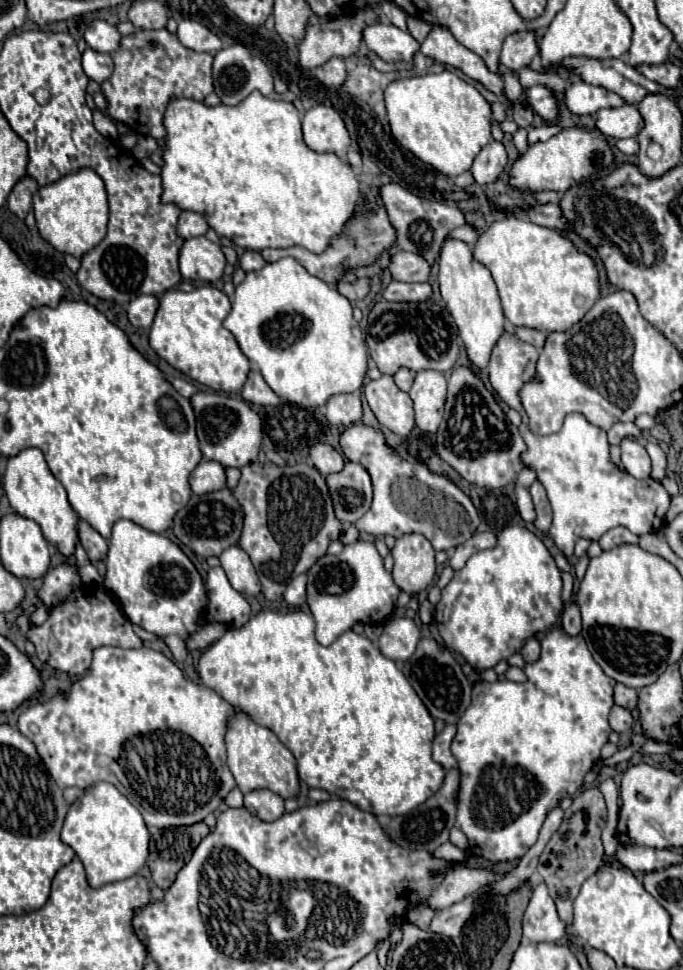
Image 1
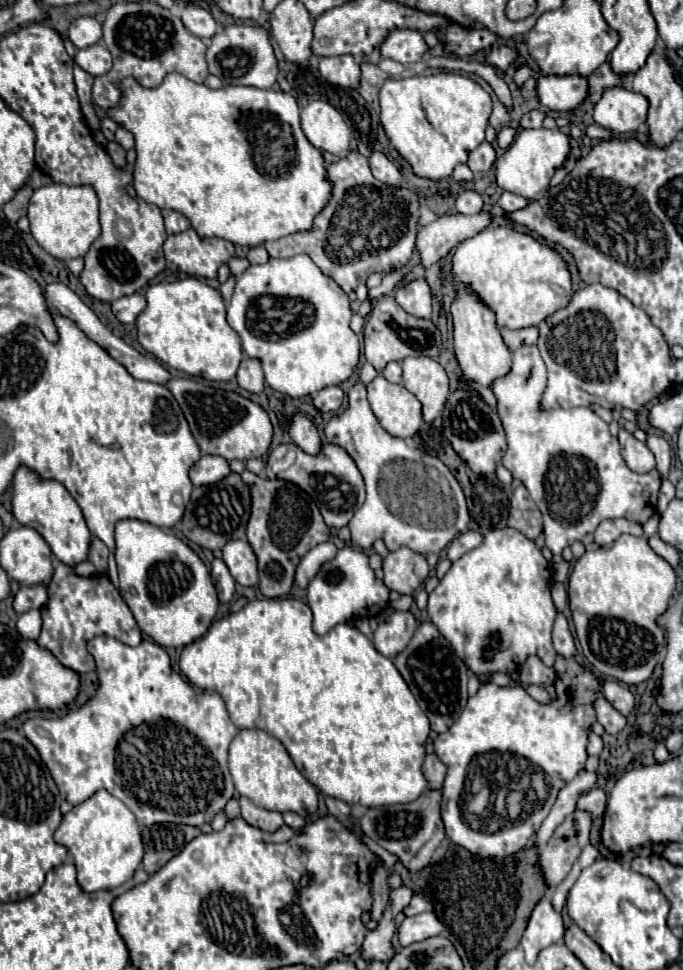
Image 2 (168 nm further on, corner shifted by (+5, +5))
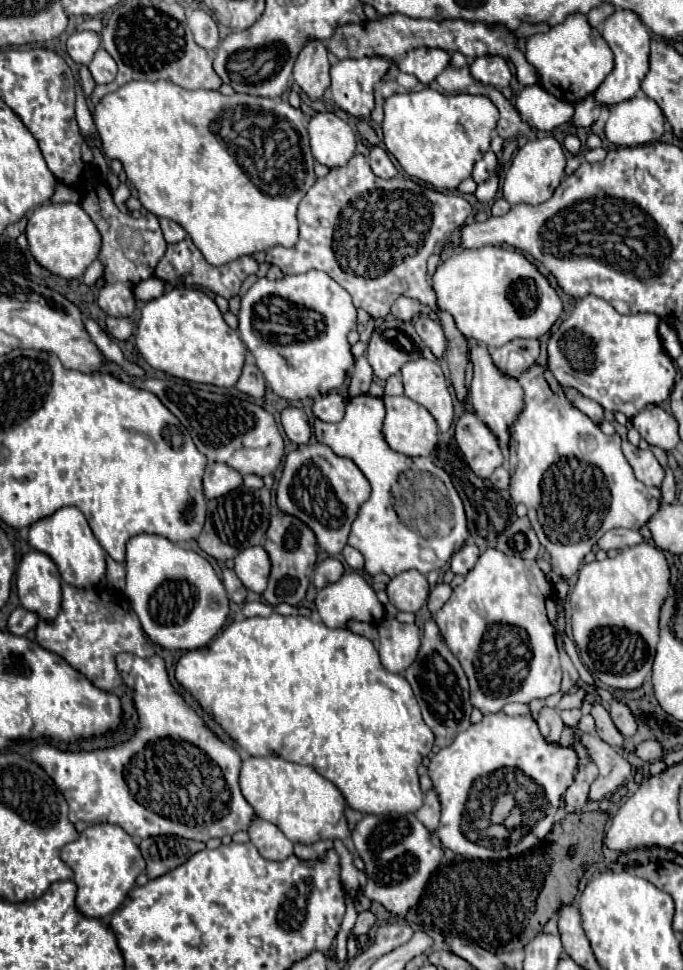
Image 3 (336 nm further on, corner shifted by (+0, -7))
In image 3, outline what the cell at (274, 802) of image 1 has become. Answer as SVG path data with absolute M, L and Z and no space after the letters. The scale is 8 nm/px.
M255 819L249 827L249 837L257 851L269 861L285 861L289 855L293 855L293 843L277 825L269 821Z

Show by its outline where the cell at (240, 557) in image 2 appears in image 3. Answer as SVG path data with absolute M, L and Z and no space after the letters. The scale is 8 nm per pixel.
M247 547L243 553L235 557L235 573L243 581L243 585L255 593L263 593L267 587L267 577L271 571L271 561L267 551L257 547Z

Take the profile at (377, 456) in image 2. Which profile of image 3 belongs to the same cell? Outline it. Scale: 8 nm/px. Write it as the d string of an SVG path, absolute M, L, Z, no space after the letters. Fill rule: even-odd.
M357 395L357 397L349 397L347 399L347 409L345 409L345 417L339 423L325 423L315 419L315 437L319 443L325 443L333 449L335 455L339 457L347 457L351 459L361 471L363 475L369 479L373 491L371 497L359 507L357 519L351 525L351 547L355 547L357 551L361 551L361 555L365 557L365 571L371 575L377 573L385 573L389 577L395 577L403 571L419 571L423 575L427 575L433 569L441 569L445 567L445 563L451 559L451 555L463 547L463 543L467 541L469 533L467 529L455 529L455 507L451 503L451 493L457 493L451 485L449 475L435 467L433 463L429 463L429 459L417 457L405 457L397 451L393 451L385 437L383 437L383 419L385 419L385 403L381 397L371 397L371 395ZM399 479L407 479L407 485L399 485L399 495L397 495L397 481ZM431 551L435 557L433 561L425 561L421 553Z

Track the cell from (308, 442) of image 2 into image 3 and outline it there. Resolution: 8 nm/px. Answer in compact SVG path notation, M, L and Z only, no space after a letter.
M285 407L281 411L281 425L287 433L287 437L297 443L297 445L305 445L309 443L309 437L311 437L311 427L309 427L309 421L307 421L307 415L303 409L297 409L297 407Z

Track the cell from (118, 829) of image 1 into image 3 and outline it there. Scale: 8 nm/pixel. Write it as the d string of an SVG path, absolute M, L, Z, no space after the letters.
M111 823L87 827L75 843L67 843L61 849L61 859L73 869L77 883L77 909L85 917L101 919L111 915L125 901L129 889L135 885L139 873L145 871L145 861L133 839L119 827Z

